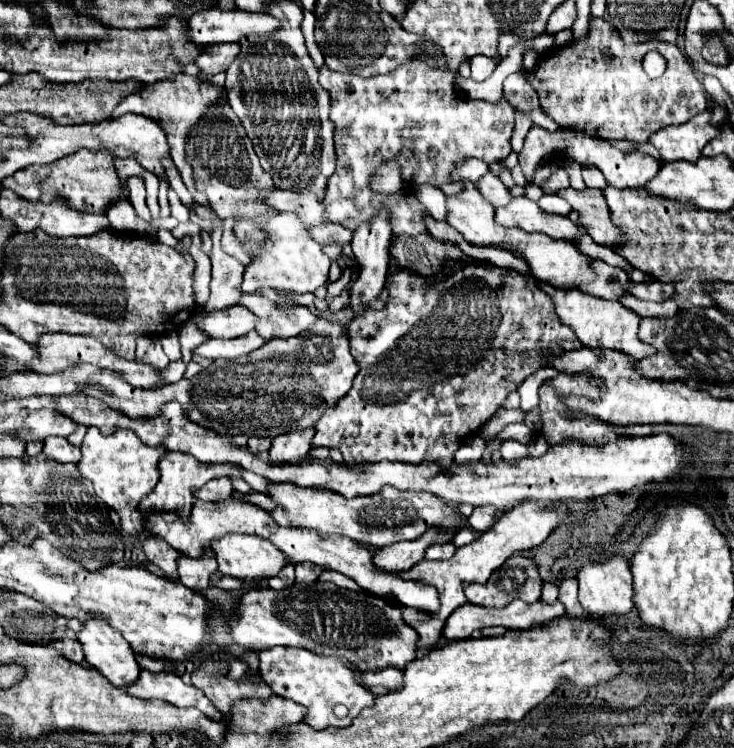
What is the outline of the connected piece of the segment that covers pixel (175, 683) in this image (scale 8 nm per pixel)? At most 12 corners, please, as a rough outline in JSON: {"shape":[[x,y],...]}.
{"shape":[[144,669],[128,693],[176,707],[198,707],[224,721],[198,687],[174,671]]}

